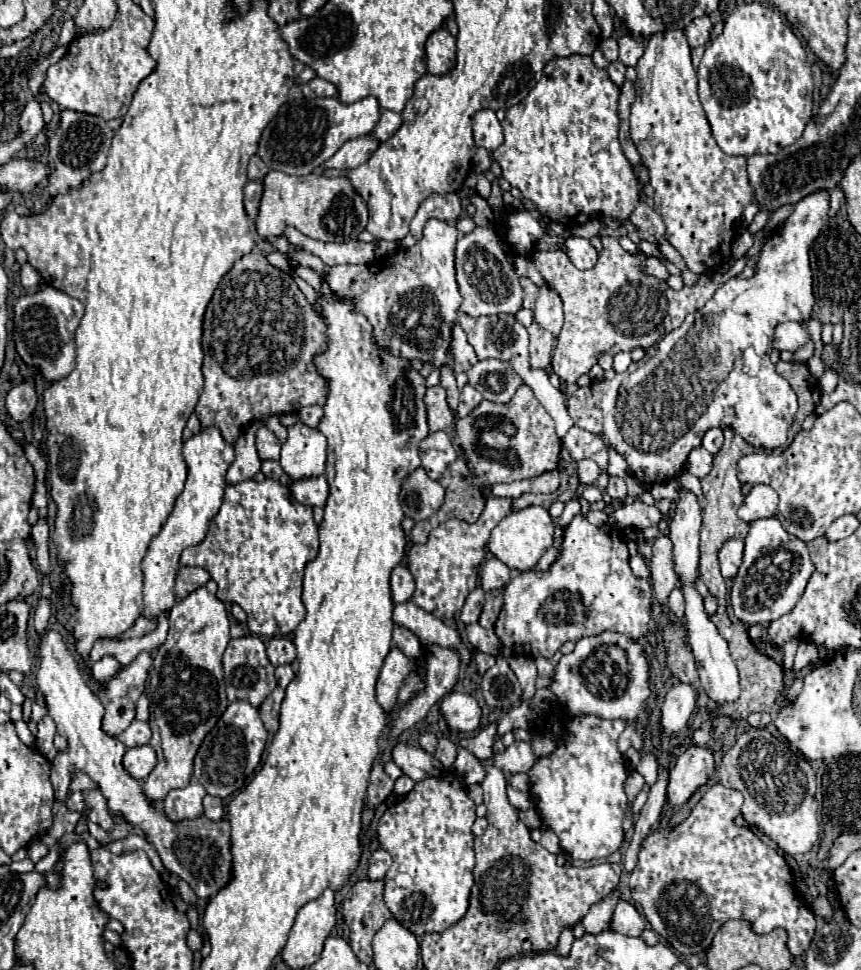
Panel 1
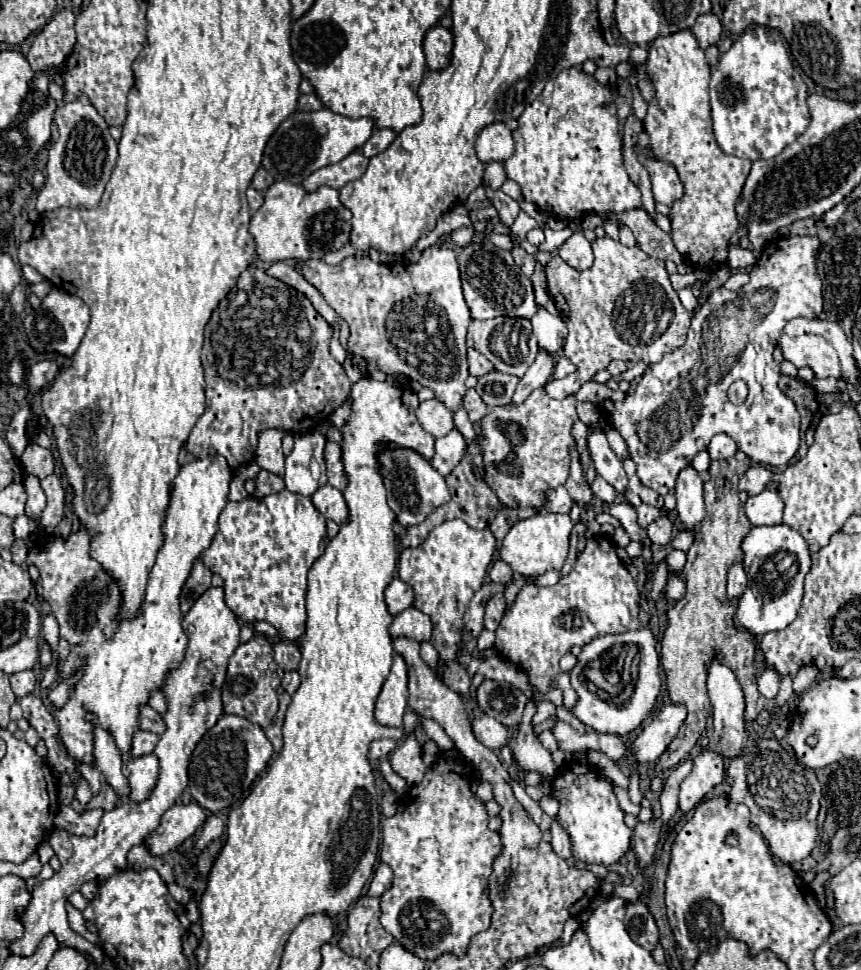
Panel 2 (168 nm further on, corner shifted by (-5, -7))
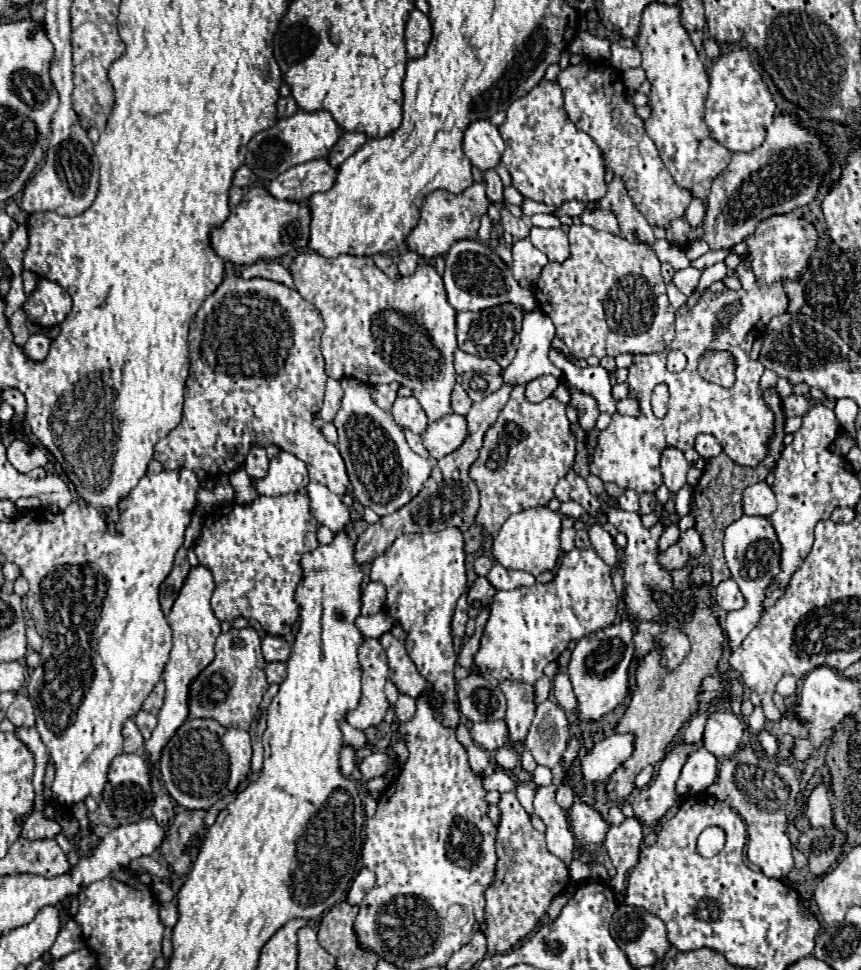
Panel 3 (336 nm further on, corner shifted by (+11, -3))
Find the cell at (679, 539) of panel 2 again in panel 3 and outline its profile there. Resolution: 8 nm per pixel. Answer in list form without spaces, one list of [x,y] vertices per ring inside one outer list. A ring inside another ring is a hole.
[[[686,485],[684,489],[680,489],[680,493],[676,493],[676,513],[678,517],[684,517],[690,513],[690,501],[692,501],[692,487]]]

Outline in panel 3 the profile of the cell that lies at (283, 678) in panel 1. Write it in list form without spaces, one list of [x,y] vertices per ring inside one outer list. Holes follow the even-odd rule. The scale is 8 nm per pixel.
[[[268,663],[266,679],[268,683],[282,683],[286,679],[286,663]]]

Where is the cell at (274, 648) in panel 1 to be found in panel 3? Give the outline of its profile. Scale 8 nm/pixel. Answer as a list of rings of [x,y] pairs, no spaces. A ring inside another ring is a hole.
[[[266,635],[262,639],[262,655],[266,659],[266,663],[272,661],[288,661],[290,657],[290,647],[282,637],[274,637],[274,635]]]

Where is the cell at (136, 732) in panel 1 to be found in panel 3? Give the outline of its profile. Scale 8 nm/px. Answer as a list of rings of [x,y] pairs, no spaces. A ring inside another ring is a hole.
[[[128,719],[124,723],[124,729],[122,729],[122,735],[124,735],[124,753],[136,753],[142,749],[142,733],[138,731],[138,727],[134,725],[132,719]]]

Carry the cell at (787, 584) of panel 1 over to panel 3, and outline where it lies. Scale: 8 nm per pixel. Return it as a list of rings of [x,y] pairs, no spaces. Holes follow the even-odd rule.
[[[742,515],[738,521],[728,525],[724,537],[724,555],[726,563],[732,571],[732,579],[738,583],[740,593],[744,595],[744,607],[738,611],[730,611],[726,617],[726,635],[730,649],[736,649],[744,637],[758,625],[764,613],[766,589],[772,585],[774,577],[780,573],[780,543],[772,523],[766,517],[748,517]]]

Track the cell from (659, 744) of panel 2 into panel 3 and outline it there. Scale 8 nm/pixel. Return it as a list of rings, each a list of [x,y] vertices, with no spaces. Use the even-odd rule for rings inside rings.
[[[614,733],[598,741],[582,757],[582,775],[588,783],[606,781],[634,751],[634,733]]]

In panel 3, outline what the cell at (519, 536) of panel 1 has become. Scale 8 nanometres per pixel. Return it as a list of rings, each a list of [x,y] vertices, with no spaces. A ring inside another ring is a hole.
[[[534,507],[520,511],[506,519],[500,531],[492,537],[492,555],[506,569],[528,571],[534,577],[546,569],[554,569],[560,555],[560,521],[562,513],[550,511],[548,507]]]

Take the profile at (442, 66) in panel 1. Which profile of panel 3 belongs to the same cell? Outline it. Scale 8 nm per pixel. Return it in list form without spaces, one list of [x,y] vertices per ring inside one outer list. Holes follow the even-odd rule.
[[[414,9],[410,13],[410,19],[406,23],[406,51],[410,59],[418,59],[424,57],[428,45],[432,39],[432,25],[430,19],[420,13],[418,9]]]

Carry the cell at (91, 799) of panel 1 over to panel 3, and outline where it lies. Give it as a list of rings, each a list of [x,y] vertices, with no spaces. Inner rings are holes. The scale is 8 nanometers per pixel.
[[[34,811],[22,829],[22,835],[26,839],[52,839],[58,833],[62,833],[62,827],[56,819],[50,819],[44,815],[44,811]]]

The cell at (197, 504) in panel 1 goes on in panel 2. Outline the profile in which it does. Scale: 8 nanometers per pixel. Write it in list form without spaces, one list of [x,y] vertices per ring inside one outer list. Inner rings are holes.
[[[222,455],[192,461],[174,477],[162,525],[164,545],[158,551],[144,601],[134,619],[116,619],[124,599],[116,579],[90,557],[90,539],[94,535],[88,529],[80,527],[70,533],[68,539],[48,535],[38,553],[28,551],[26,563],[40,569],[42,595],[60,625],[60,637],[70,643],[70,655],[60,663],[60,679],[70,679],[82,669],[82,677],[74,685],[66,705],[54,709],[60,737],[72,759],[94,763],[94,725],[86,719],[86,715],[92,713],[98,717],[100,727],[110,731],[122,753],[122,761],[130,761],[132,735],[138,729],[140,707],[148,703],[152,691],[162,689],[164,677],[180,665],[186,653],[188,637],[182,631],[178,595],[194,561],[208,549],[218,531],[218,515],[228,503],[230,481],[232,471]]]

